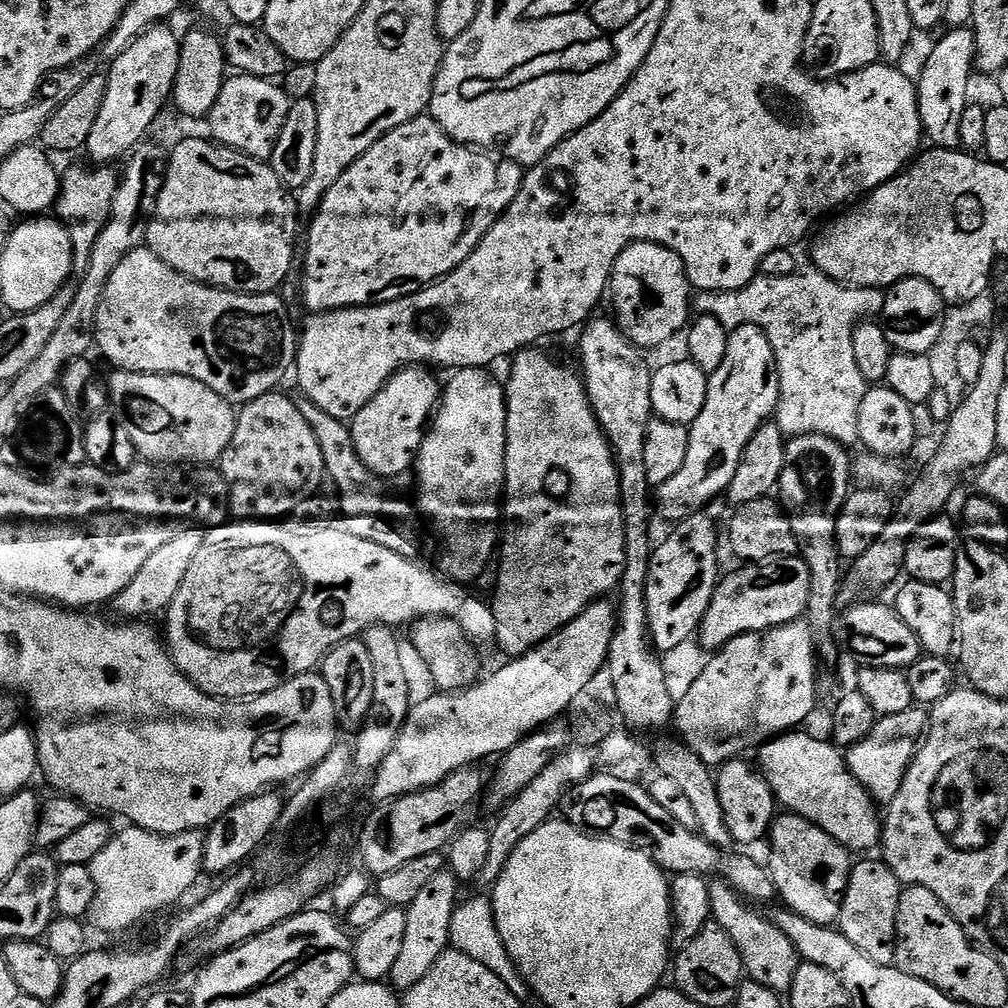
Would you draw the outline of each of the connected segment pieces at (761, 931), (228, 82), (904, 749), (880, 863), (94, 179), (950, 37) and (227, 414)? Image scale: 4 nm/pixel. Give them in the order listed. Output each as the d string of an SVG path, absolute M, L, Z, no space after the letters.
M716 878L710 883L710 904L712 906L712 920L726 934L730 934L730 942L738 950L744 963L747 979L758 982L775 992L786 994L794 982L794 974L802 963L800 955L796 952L794 942L778 930L763 914L763 911L751 912L749 901L745 900L739 892L727 881Z
M229 75L222 86L222 94L218 94L218 102L214 102L214 110L210 110L206 118L206 125L212 131L211 139L255 160L271 161L278 134L282 134L286 114L292 105L287 91L278 85L253 76Z
M913 706L902 710L902 714L879 717L874 730L870 730L862 742L847 749L848 769L856 781L872 795L877 805L887 806L894 802L894 798L898 798L898 790L902 790L902 782L910 770L916 751L920 749L929 723L929 713L923 707Z
M872 858L861 859L864 860L861 864L860 861L853 863L838 927L843 936L850 938L850 942L854 942L854 946L858 946L858 950L870 958L870 962L890 968L896 962L896 915L902 885L883 859L868 859Z
M87 167L72 168L68 173L65 171L61 175L60 196L54 205L55 215L59 217L64 229L70 234L73 269L80 274L83 274L90 262L90 254L94 250L94 242L98 242L98 234L112 216L112 199L118 183L117 173L112 173L111 167Z
M971 27L953 28L945 31L945 36L932 48L932 53L924 60L924 69L918 76L918 95L920 97L920 121L924 136L932 139L937 148L960 148L958 130L962 123L962 110L970 103L968 79L974 76L976 58L976 38Z
M116 370L111 374L113 376L108 380L108 392L112 395L112 408L116 411L117 416L115 416L115 419L126 428L126 434L130 436L130 440L133 446L135 446L137 453L145 461L157 466L212 466L219 461L220 455L226 450L226 446L230 446L230 438L234 438L234 426L236 425L238 412L228 401L223 400L218 394L214 394L214 390L210 390L210 386L202 386L202 382L198 382L194 378L163 376L157 372L125 372L123 370Z

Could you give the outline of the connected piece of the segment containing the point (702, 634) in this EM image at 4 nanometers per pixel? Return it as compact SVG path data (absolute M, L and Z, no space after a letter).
M777 556L767 562L748 562L740 567L744 568L729 576L727 573L717 583L716 593L712 595L710 606L700 623L698 641L704 648L719 650L746 632L767 632L768 629L783 624L794 624L807 613L810 602L810 570L801 556Z

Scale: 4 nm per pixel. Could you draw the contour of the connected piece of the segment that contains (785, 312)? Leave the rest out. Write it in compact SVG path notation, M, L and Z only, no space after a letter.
M808 266L805 272L797 270L786 278L757 278L737 292L700 292L697 297L694 308L699 315L718 318L718 322L725 326L757 324L766 334L774 350L780 379L780 397L774 421L785 437L822 434L845 446L859 441L858 410L870 385L862 378L854 358L854 330L857 324L883 313L885 293L881 289L839 284L837 280L830 280L826 274L817 272L815 267Z

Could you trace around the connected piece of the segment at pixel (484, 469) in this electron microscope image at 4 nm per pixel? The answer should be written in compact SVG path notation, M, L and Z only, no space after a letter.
M462 368L455 373L456 376L449 384L445 383L442 388L442 403L437 407L426 431L424 441L420 447L420 452L416 455L414 473L416 484L414 489L415 503L418 505L418 512L425 521L432 523L432 528L444 539L444 568L447 579L452 582L459 582L468 586L471 580L476 580L484 572L484 567L488 564L488 559L493 559L498 548L498 528L496 532L496 519L499 521L502 516L501 500L504 482L504 455L506 454L506 414L508 413L508 402L506 399L506 388L491 376L491 371L483 368Z

